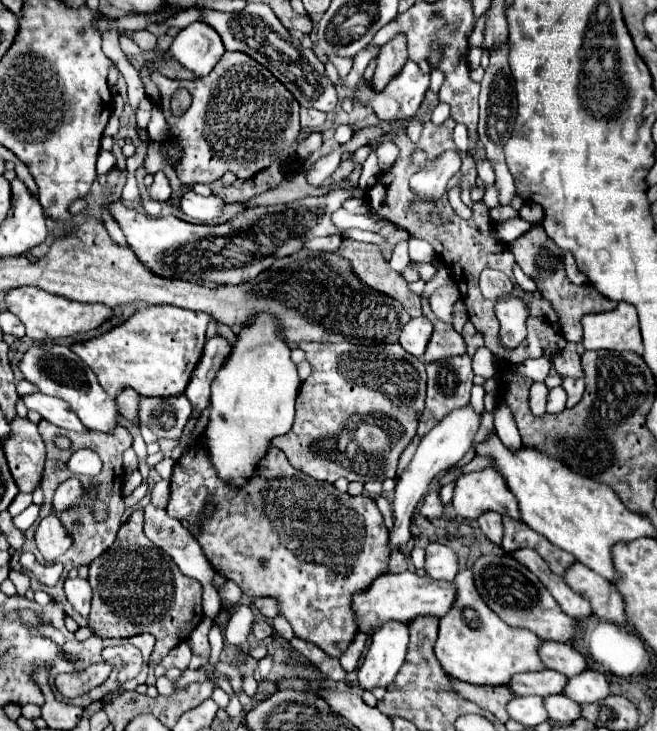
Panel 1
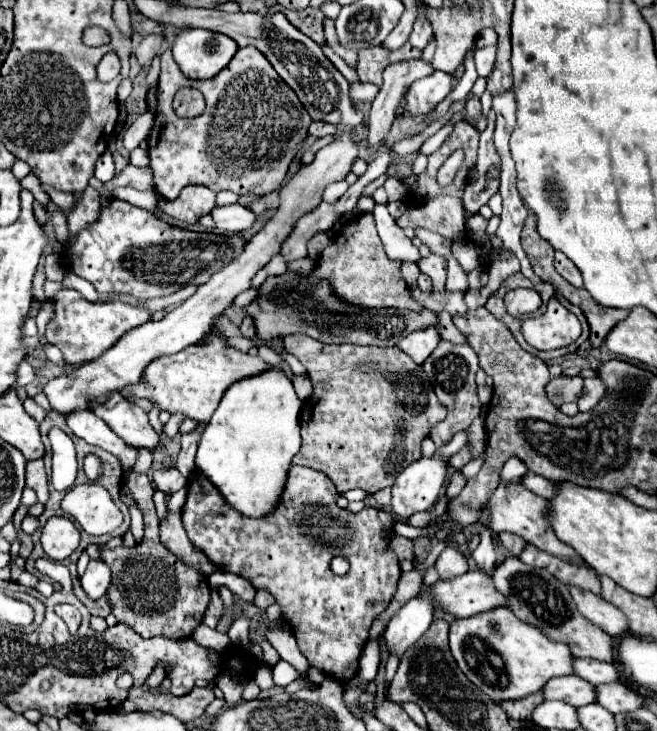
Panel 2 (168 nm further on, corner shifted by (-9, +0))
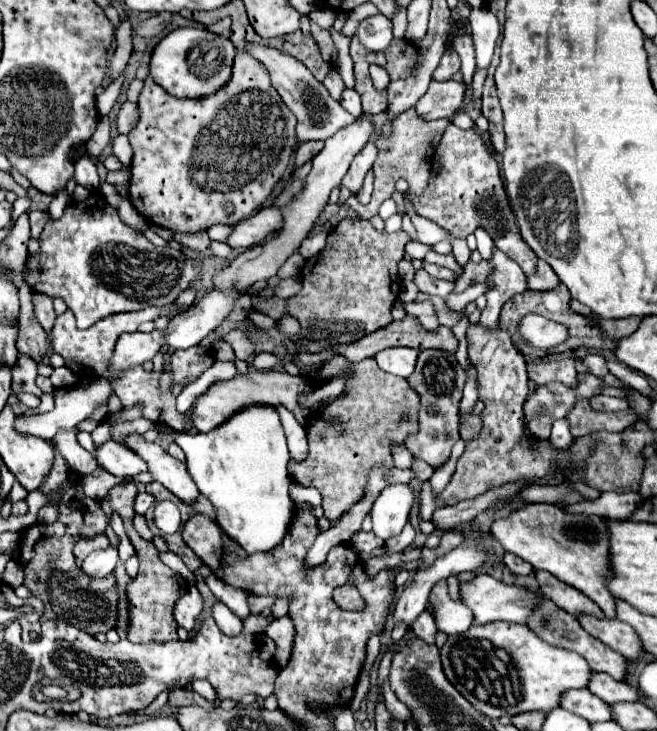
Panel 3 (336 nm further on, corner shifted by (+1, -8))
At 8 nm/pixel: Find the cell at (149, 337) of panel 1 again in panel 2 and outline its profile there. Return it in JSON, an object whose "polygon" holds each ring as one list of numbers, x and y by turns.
{"polygon":[[213,329,205,339,201,339,195,345,185,347,183,351,175,355,163,355,153,359,145,371,143,377,133,383,119,389,123,397,145,397,159,405,159,409,169,413,183,413,185,417,191,417,195,421,209,421,215,407,219,405,219,399,223,391,243,375,255,375,255,371,265,371,269,365,261,357,251,357,247,353,241,353,227,345,227,339,219,333,219,329]]}

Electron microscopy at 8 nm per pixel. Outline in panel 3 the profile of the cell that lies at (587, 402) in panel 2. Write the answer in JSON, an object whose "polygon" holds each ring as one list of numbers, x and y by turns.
{"polygon":[[597,395,591,399,593,409,597,411,621,411,629,407,627,399,617,399,617,397,609,397,609,395]]}

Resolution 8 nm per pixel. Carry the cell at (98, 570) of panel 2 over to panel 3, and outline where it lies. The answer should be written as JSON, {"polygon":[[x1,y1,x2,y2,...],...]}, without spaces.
{"polygon":[[107,547,103,551,93,551,81,565,81,569,89,575,89,577,105,577,115,569,117,563,117,549,115,547]]}

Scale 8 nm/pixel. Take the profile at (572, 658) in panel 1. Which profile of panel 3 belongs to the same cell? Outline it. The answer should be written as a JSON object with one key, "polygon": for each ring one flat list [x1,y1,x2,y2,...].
{"polygon":[[593,673,589,683,589,691,593,691,605,703,635,703,641,699,639,691,635,691,627,681,615,681,611,675]]}

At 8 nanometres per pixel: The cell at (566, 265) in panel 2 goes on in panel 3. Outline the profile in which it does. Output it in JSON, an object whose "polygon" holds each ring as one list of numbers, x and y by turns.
{"polygon":[[537,261,537,271,531,277,527,277,527,289,531,291,547,291,553,289,557,283,559,283,557,275,545,261]]}

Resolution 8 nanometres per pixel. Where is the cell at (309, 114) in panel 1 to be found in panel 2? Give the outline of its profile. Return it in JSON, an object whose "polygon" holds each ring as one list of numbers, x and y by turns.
{"polygon":[[313,121,309,125,309,133,315,135,315,137,325,137,325,135,335,135,337,133,337,127,331,125,331,123,325,123,325,121]]}

